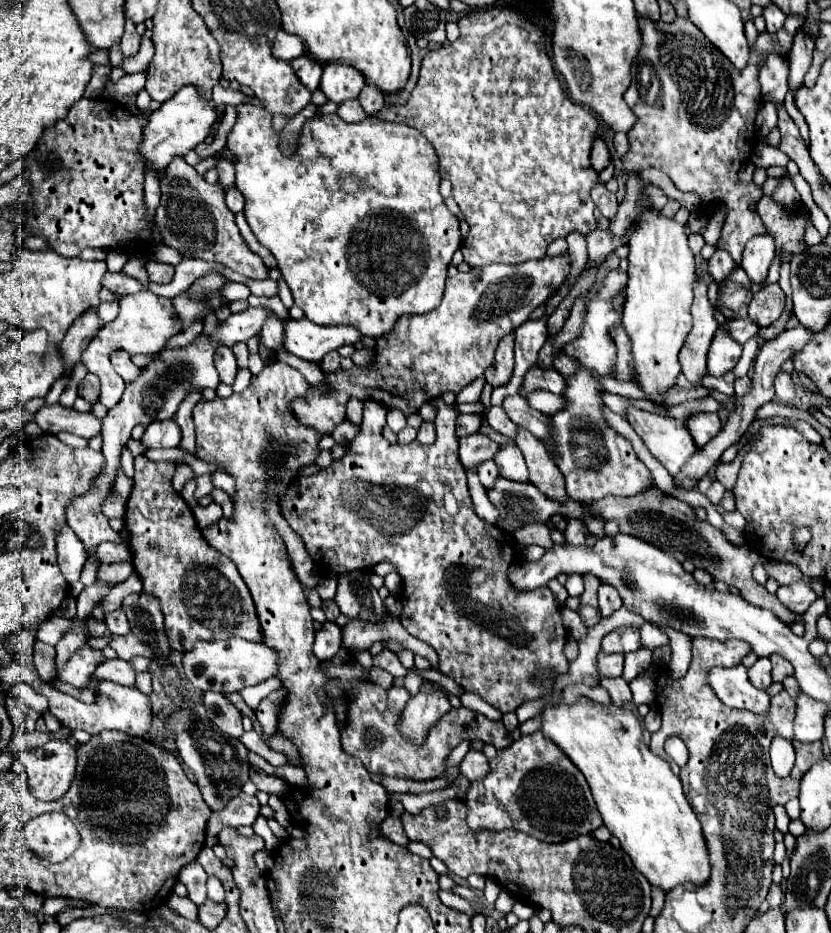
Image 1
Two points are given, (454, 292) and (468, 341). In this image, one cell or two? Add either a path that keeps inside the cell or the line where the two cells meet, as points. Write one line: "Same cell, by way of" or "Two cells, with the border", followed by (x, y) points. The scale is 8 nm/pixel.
Same cell, by way of (464, 314)

